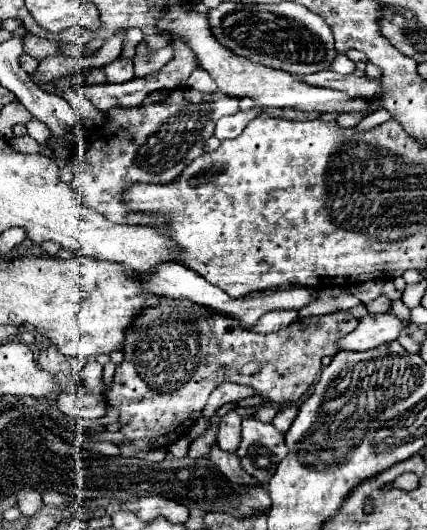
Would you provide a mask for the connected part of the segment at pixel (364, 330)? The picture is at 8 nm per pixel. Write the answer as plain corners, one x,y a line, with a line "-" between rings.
392,313
366,315
364,319
360,319
358,329
342,337
338,343
342,349
348,349
348,351
366,351
366,349
374,349
378,345
396,341
400,333
408,331
408,327
410,327
410,321
402,321

